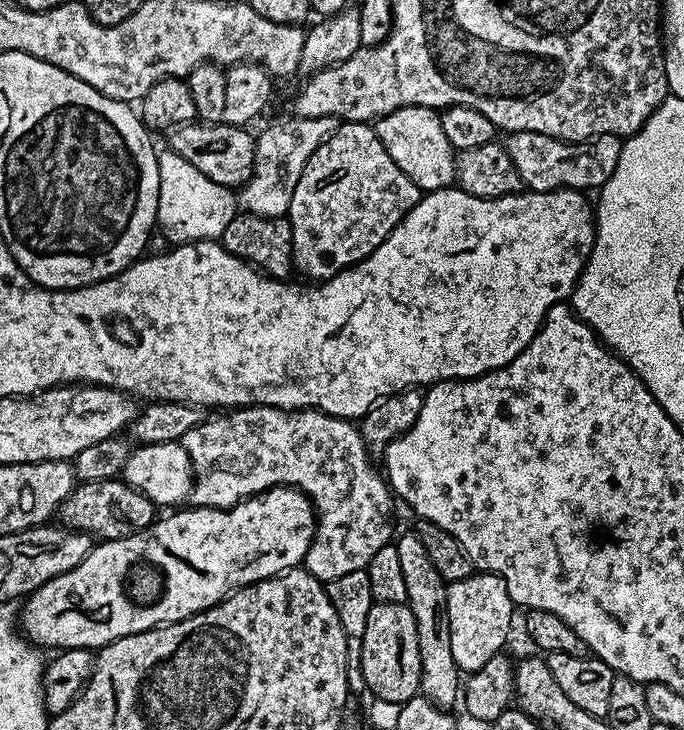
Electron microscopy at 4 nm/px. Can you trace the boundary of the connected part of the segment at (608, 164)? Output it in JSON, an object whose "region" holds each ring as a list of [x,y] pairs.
{"region":[[[514,132],[507,137],[506,147],[514,168],[518,170],[521,185],[529,192],[557,192],[560,188],[599,190],[614,174],[618,154],[622,154],[621,137],[614,134],[594,136],[583,142],[555,140],[550,134]]]}

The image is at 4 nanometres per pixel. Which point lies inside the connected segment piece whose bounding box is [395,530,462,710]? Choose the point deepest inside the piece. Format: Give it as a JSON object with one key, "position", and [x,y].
{"position":[441,680]}

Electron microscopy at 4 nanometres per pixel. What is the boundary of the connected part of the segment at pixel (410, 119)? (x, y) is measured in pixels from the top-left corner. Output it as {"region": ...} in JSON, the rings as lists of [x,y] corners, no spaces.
{"region":[[[405,104],[403,108],[381,116],[374,127],[382,146],[386,146],[386,154],[394,158],[394,166],[398,166],[398,170],[402,170],[402,174],[406,174],[406,178],[410,178],[421,193],[437,192],[456,184],[457,153],[442,130],[437,109]]]}

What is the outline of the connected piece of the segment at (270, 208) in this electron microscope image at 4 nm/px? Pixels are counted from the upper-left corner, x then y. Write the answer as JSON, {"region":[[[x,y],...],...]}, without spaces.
{"region":[[[296,116],[291,119],[280,120],[256,136],[252,177],[238,192],[238,200],[244,212],[252,212],[255,216],[284,216],[290,206],[290,198],[294,198],[294,186],[298,186],[298,178],[302,178],[302,170],[310,154],[314,154],[314,150],[318,150],[326,138],[333,136],[338,127],[335,116]]]}

